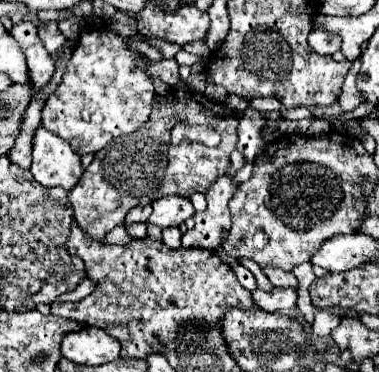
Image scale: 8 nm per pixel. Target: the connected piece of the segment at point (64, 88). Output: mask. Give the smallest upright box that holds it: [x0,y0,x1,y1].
[43,28,153,156]

